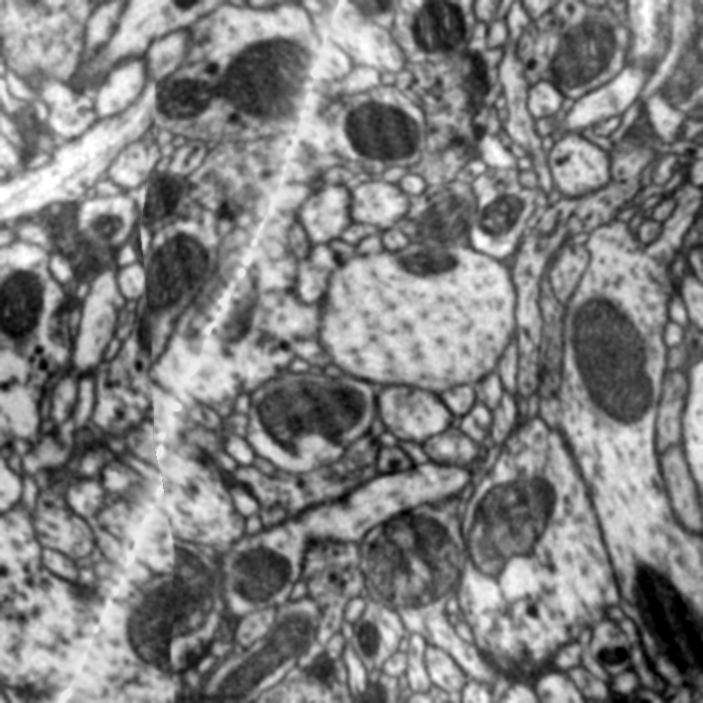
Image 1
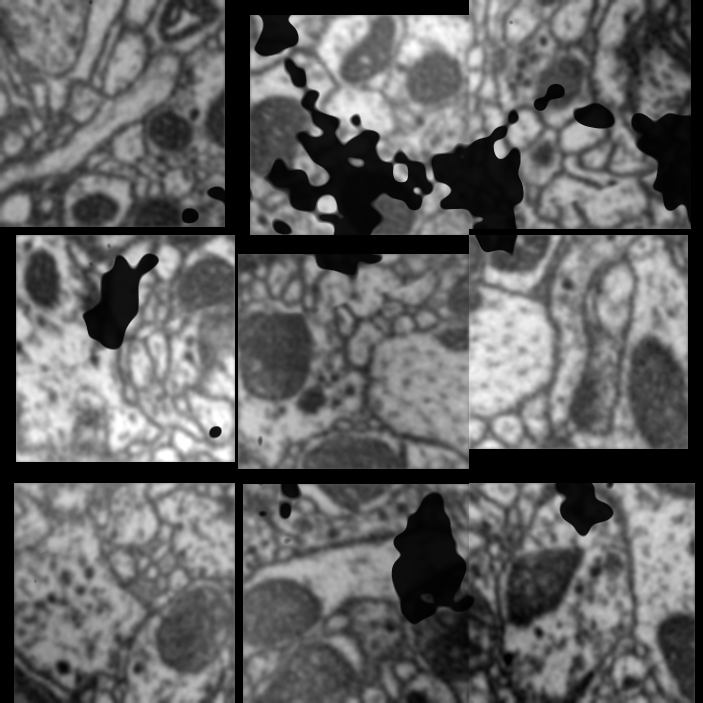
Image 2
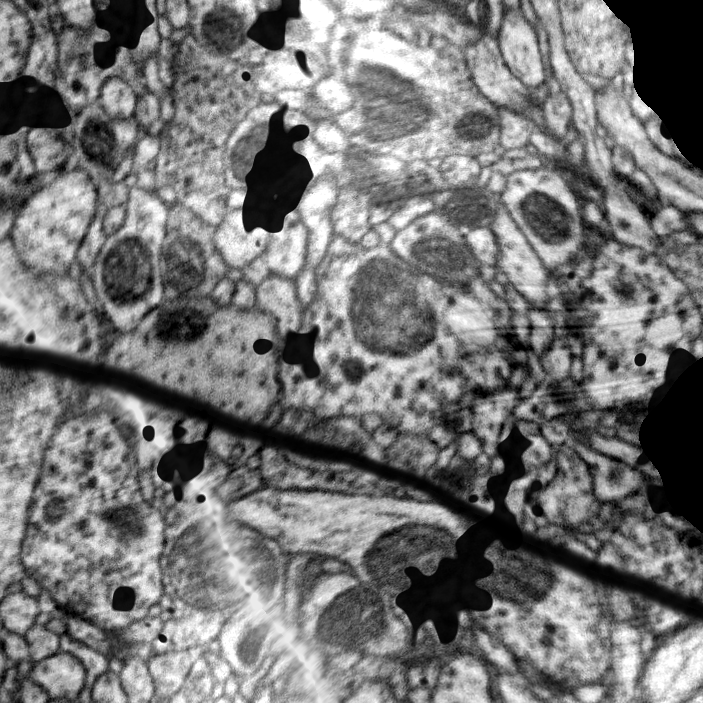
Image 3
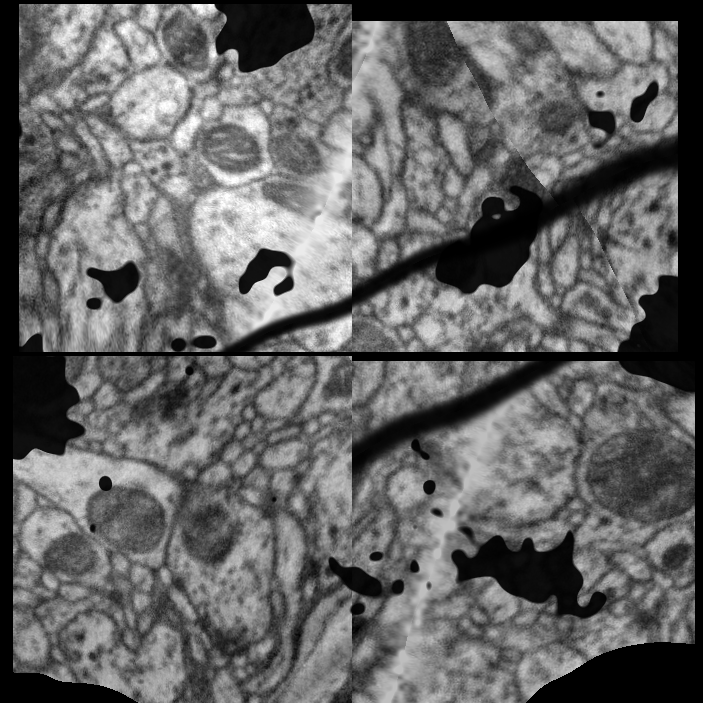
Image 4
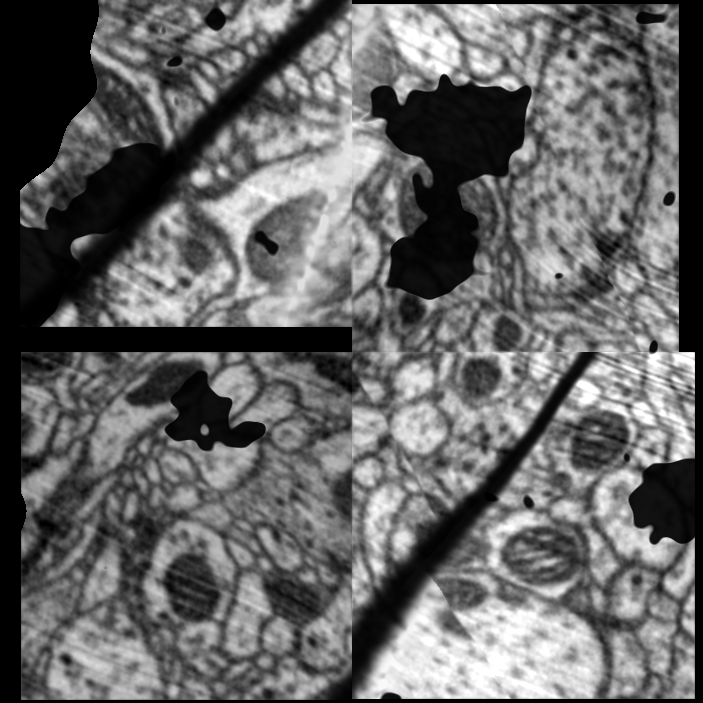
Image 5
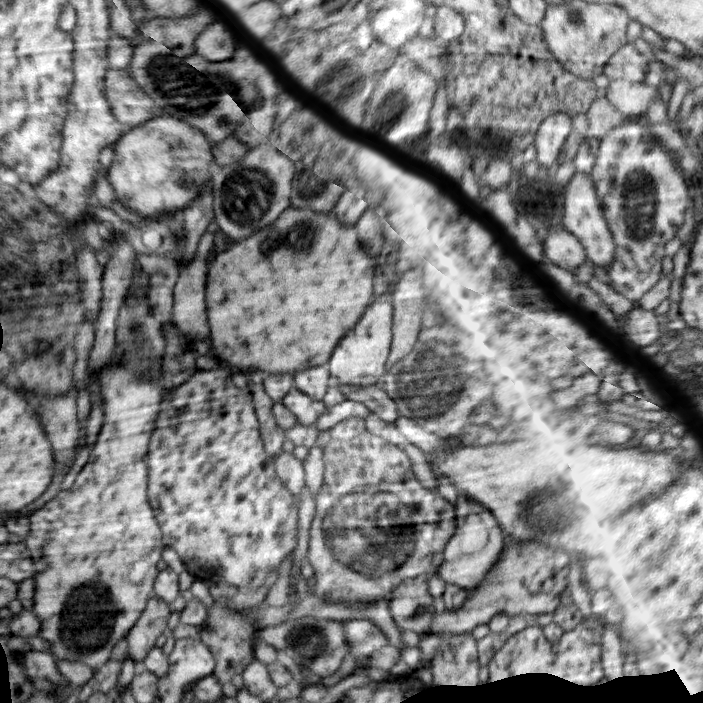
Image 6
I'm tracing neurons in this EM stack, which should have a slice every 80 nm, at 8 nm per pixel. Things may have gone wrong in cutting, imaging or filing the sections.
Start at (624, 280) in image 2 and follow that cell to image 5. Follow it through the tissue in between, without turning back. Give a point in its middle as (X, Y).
(658, 638)

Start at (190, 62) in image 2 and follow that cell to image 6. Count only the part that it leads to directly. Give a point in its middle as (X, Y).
(505, 76)

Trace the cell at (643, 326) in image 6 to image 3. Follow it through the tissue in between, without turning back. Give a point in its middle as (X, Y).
(556, 364)

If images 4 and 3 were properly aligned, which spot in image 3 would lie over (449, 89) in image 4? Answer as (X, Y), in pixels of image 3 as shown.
(395, 144)

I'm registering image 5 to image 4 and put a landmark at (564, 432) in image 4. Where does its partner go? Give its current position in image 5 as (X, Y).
(516, 182)

